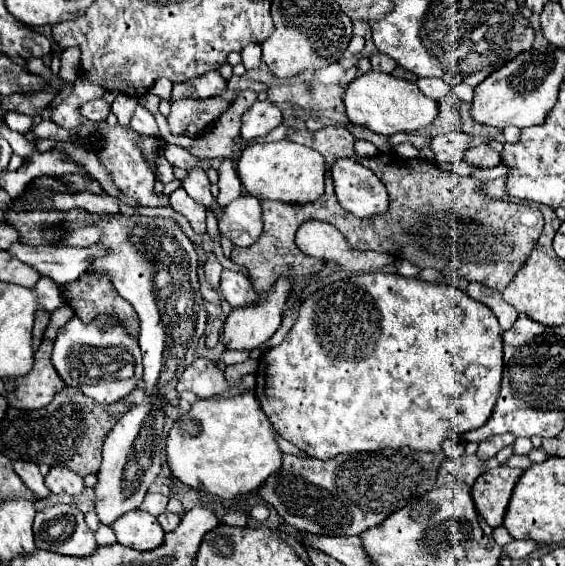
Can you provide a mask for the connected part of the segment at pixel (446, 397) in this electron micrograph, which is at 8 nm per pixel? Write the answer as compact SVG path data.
M365 273L353 275L343 281L335 281L317 289L311 297L301 303L301 315L283 339L281 345L273 347L259 359L255 373L255 397L261 403L261 409L269 417L271 425L291 441L299 451L317 459L333 459L339 453L359 453L359 451L379 451L387 447L411 447L419 451L439 451L443 441L455 435L463 435L471 429L479 429L489 417L499 397L503 373L503 339L499 323L495 321L487 305L479 305L463 293L459 287L449 283L427 283L417 277L401 277L391 273Z

